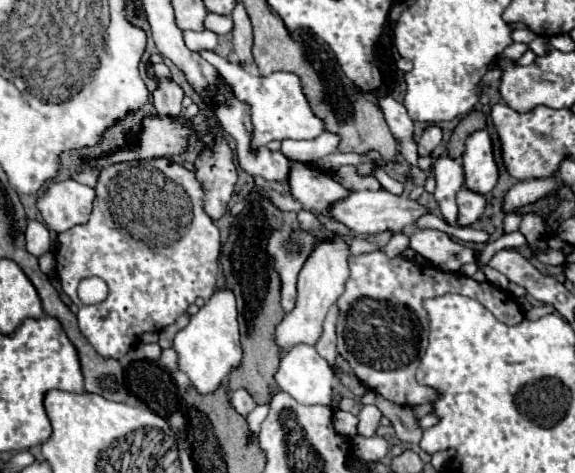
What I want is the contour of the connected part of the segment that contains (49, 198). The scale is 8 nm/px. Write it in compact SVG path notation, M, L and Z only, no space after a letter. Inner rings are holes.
M74 179L52 181L38 197L36 207L42 213L44 223L56 231L68 231L74 225L86 223L92 209L94 189Z

